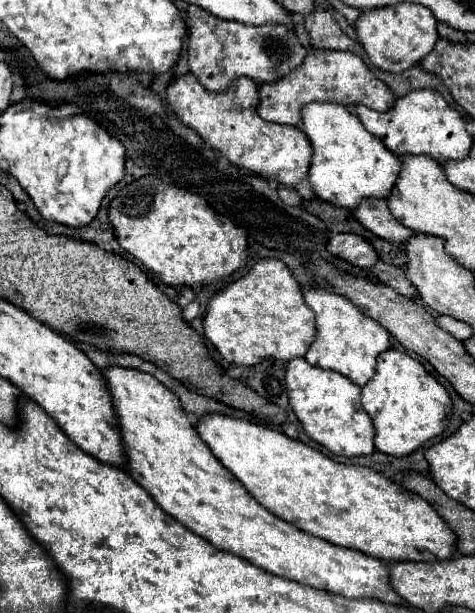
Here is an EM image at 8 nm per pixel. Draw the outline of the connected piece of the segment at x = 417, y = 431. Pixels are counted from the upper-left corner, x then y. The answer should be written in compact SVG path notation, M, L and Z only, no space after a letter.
M387 350L377 358L377 376L361 390L361 406L375 424L375 446L389 456L409 456L427 440L443 434L451 420L447 390L407 352Z

